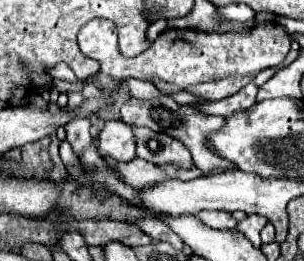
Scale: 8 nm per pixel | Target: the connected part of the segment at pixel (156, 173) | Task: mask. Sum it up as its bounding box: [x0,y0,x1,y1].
[108,158,218,188]

